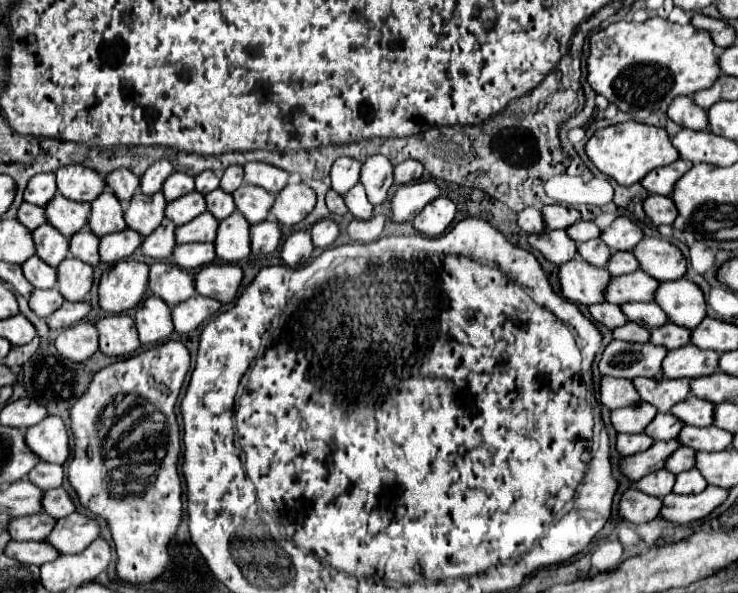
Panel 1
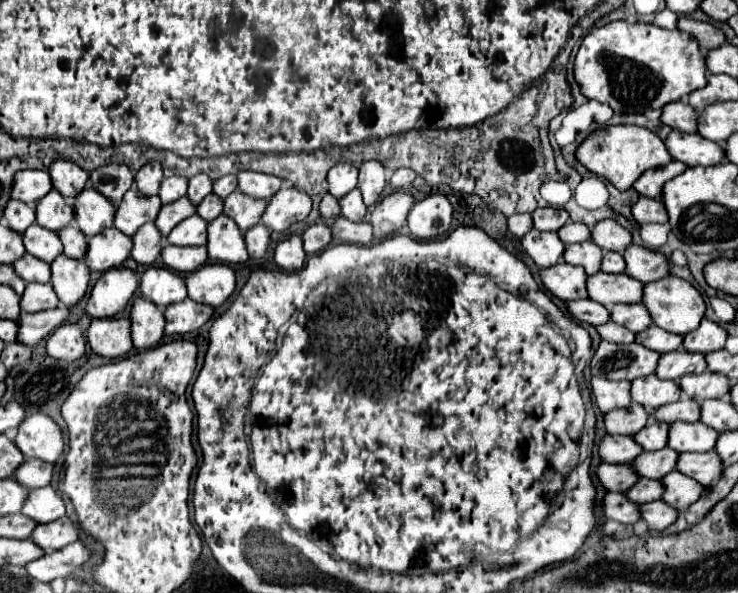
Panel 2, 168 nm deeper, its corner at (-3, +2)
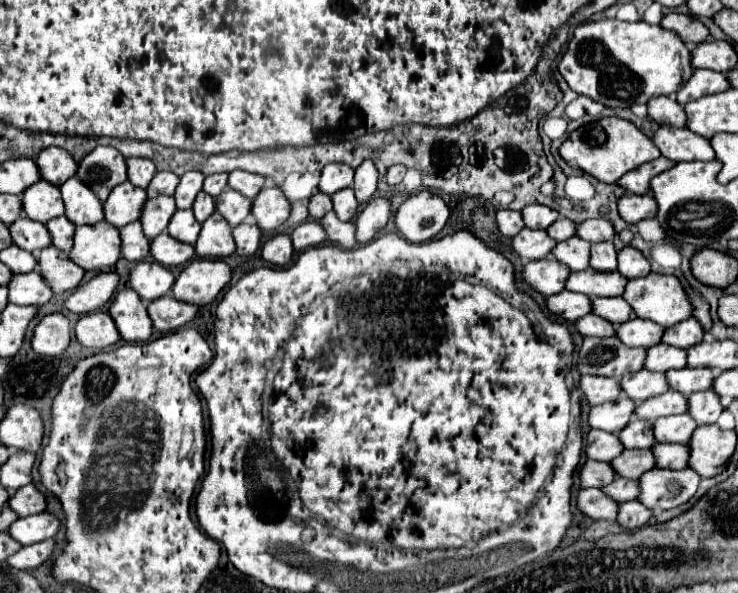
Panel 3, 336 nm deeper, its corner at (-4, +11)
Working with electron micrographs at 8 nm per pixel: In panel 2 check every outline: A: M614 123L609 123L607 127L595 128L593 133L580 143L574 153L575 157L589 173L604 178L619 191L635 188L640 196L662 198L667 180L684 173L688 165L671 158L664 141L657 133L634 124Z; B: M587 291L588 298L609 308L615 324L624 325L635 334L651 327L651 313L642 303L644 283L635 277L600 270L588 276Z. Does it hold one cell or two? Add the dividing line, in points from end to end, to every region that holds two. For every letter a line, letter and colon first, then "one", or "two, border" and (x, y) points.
A: two, border (673, 160), (662, 166), (648, 169), (632, 185), (633, 187)
B: two, border (641, 302), (618, 303), (609, 309)

